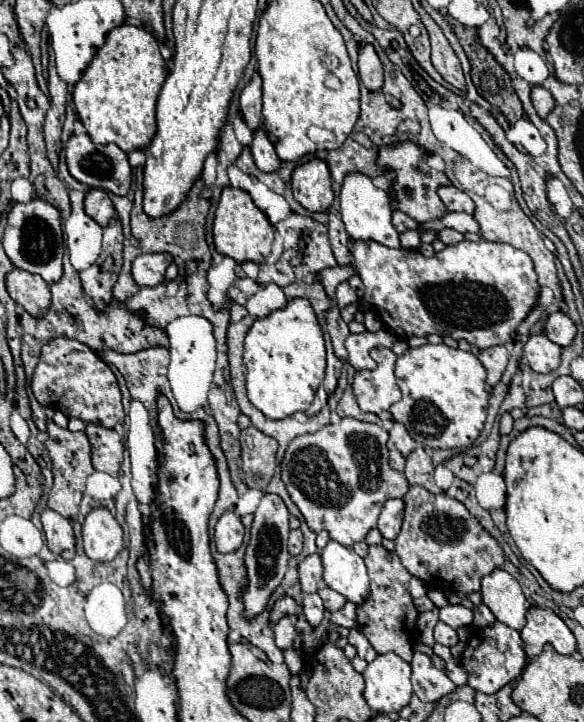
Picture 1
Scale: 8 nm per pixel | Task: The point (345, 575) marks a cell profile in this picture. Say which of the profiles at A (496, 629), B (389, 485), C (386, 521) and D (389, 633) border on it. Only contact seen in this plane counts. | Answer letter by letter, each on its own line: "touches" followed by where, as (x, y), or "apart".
A: apart
B: touches (340, 543)
C: apart
D: touches (368, 582)

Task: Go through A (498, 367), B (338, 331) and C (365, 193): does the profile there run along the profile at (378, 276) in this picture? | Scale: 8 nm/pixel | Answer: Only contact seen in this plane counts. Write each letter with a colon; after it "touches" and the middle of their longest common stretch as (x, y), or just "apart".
A: touches (491, 346)
B: apart
C: touches (377, 243)

